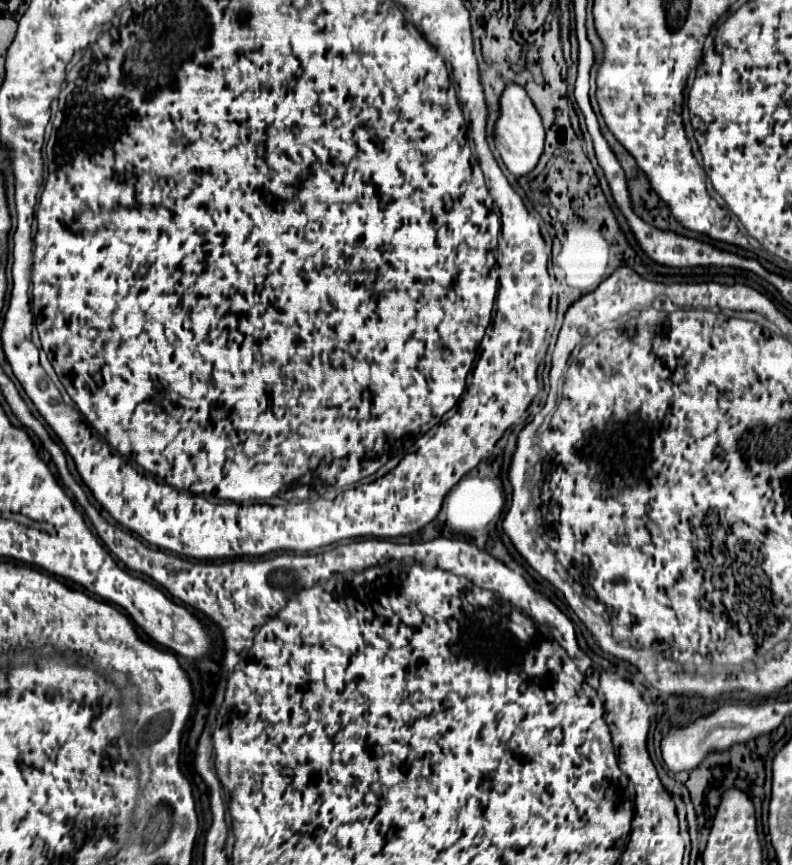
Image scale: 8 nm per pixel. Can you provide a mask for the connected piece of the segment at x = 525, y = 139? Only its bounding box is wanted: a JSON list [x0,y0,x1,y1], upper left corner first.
[494,84,544,176]

